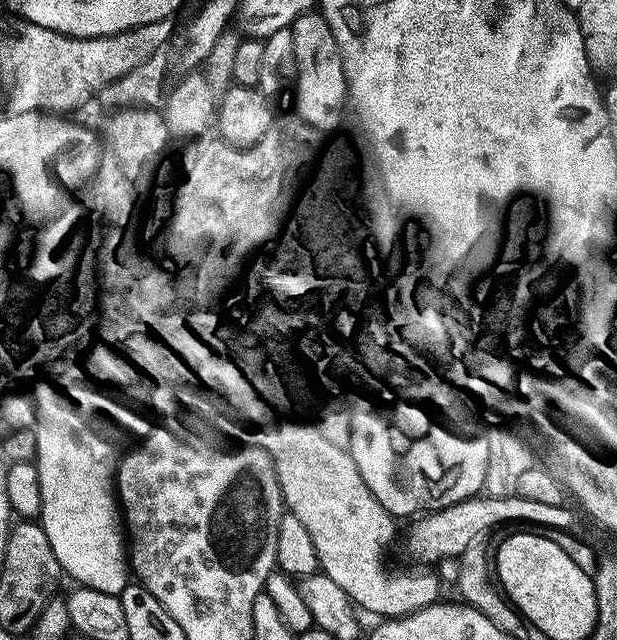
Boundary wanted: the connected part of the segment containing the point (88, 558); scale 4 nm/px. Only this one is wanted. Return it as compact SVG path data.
M58 411L58 415L36 413L36 432L36 466L42 490L40 525L56 553L59 568L78 582L75 584L120 596L128 584L128 547L123 532L122 535L118 532L120 503L116 498L116 468L120 454L114 442L128 437L124 419L110 417L94 423L86 417L86 411Z

